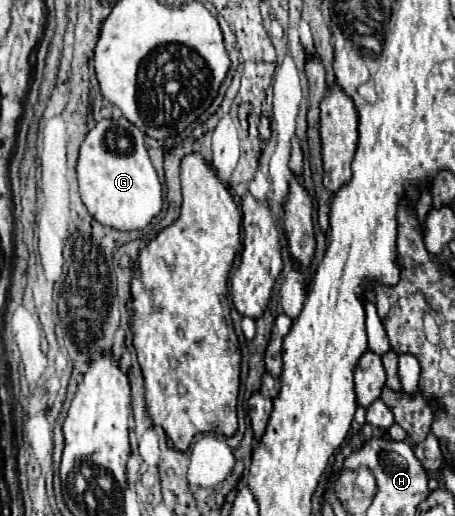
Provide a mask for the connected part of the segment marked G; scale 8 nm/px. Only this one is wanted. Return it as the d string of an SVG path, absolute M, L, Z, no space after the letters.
M103 119L87 133L79 151L79 195L97 221L117 231L143 229L163 209L161 181L151 165L143 139L145 133L137 127L123 121Z

